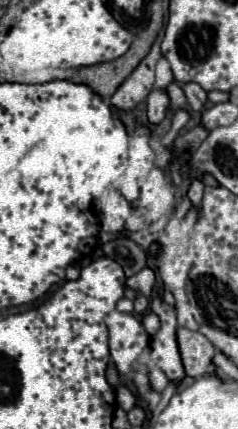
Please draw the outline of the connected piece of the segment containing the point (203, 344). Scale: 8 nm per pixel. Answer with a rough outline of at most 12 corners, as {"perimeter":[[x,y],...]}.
{"perimeter":[[177,328],[187,376],[213,372],[213,344],[193,330]]}

